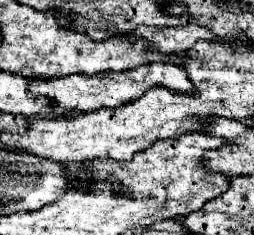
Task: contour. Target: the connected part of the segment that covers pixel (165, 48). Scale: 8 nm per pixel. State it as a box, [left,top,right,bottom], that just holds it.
[130,25,216,53]

